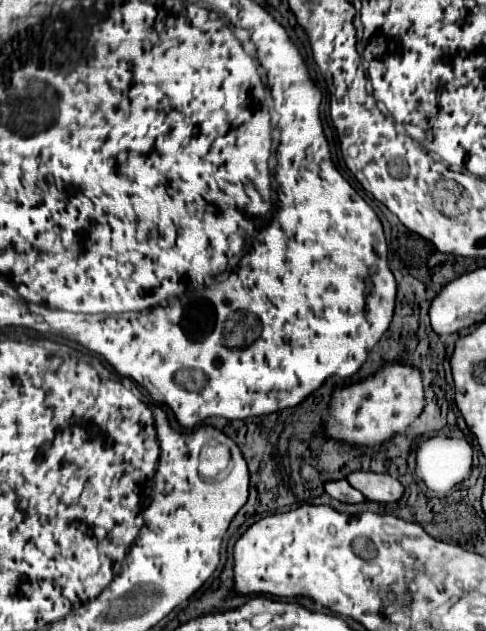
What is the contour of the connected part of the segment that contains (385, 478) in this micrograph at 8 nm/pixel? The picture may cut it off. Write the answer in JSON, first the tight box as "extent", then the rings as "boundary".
{"extent":[347,471,405,503],"boundary":[[[357,471],[357,473],[351,473],[347,481],[355,489],[359,489],[369,501],[377,501],[377,503],[395,503],[403,497],[403,491],[405,491],[403,485],[391,475]]]}

